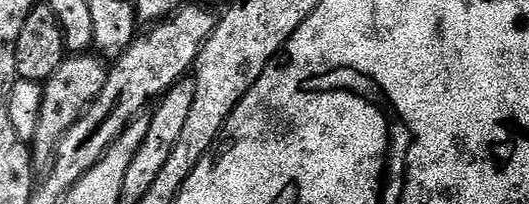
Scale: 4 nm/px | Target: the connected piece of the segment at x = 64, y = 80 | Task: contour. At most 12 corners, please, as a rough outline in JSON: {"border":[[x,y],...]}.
{"border":[[71,54],[42,83],[41,121],[29,143],[36,171],[55,160],[105,88],[108,63]]}

